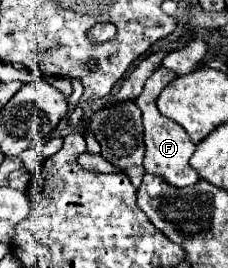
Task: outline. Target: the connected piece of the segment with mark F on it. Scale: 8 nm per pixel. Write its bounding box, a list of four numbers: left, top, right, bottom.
[137,66,199,188]

